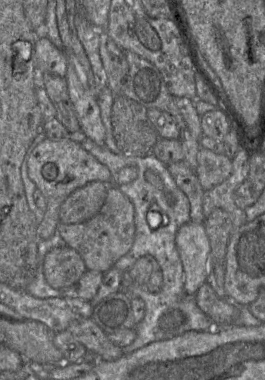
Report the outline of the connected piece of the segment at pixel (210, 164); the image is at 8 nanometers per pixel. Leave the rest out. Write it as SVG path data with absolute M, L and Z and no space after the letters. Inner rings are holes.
M200 147L195 173L203 189L210 190L225 181L232 172L232 159Z

